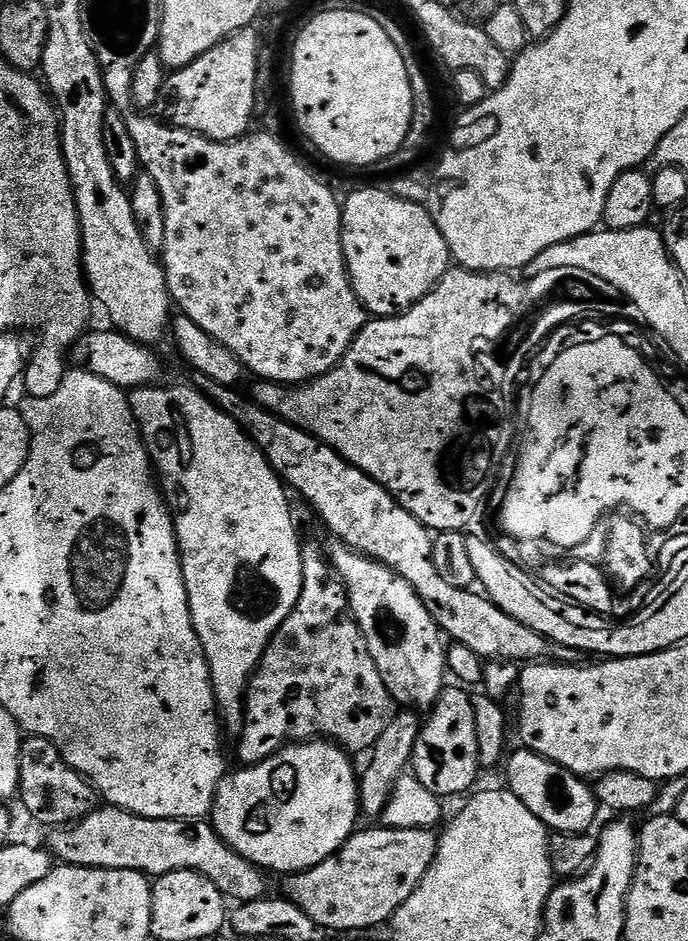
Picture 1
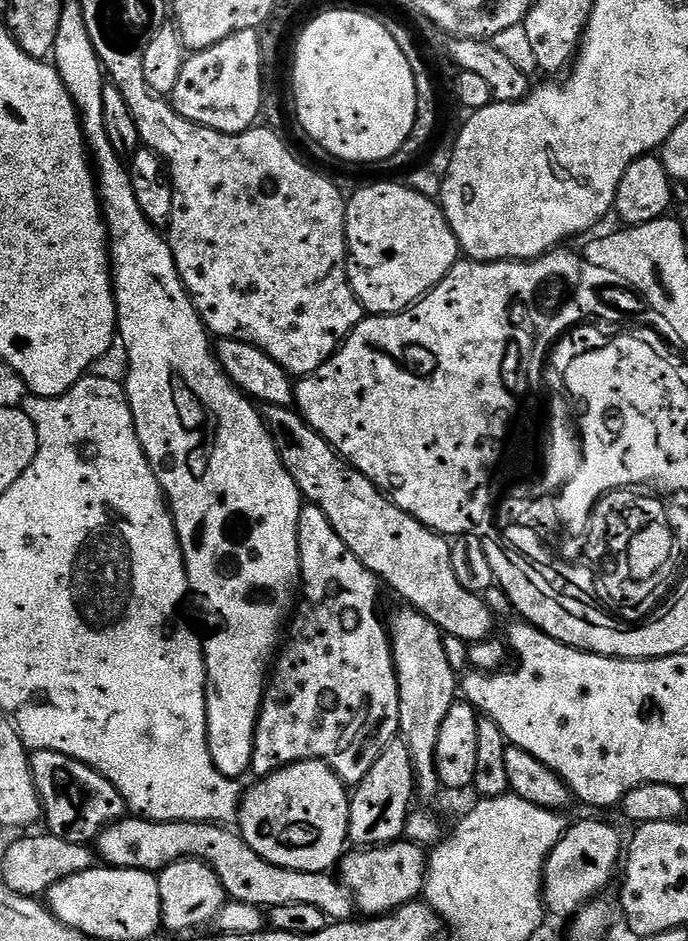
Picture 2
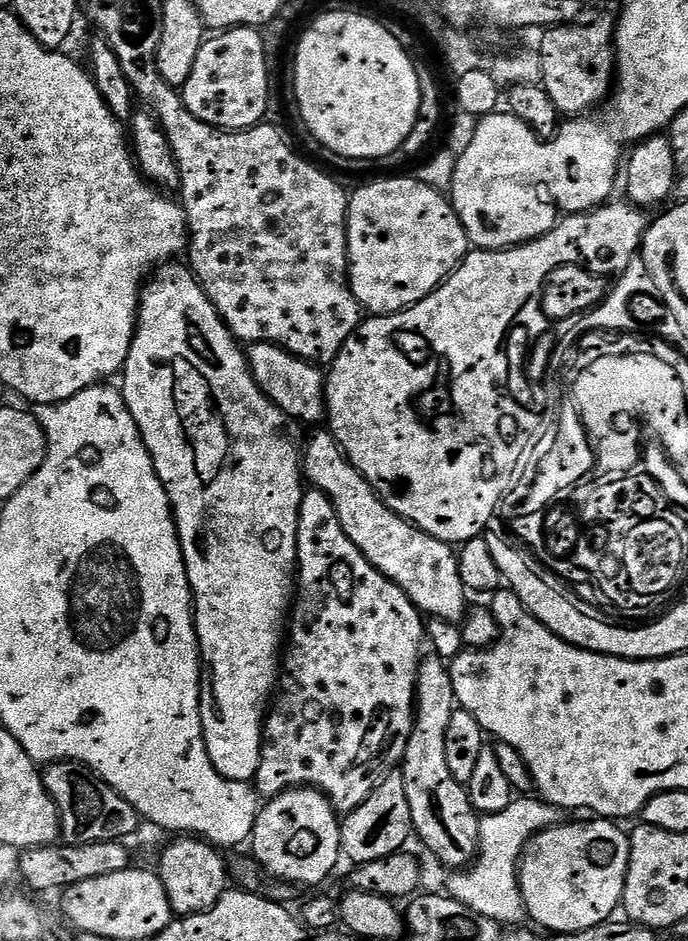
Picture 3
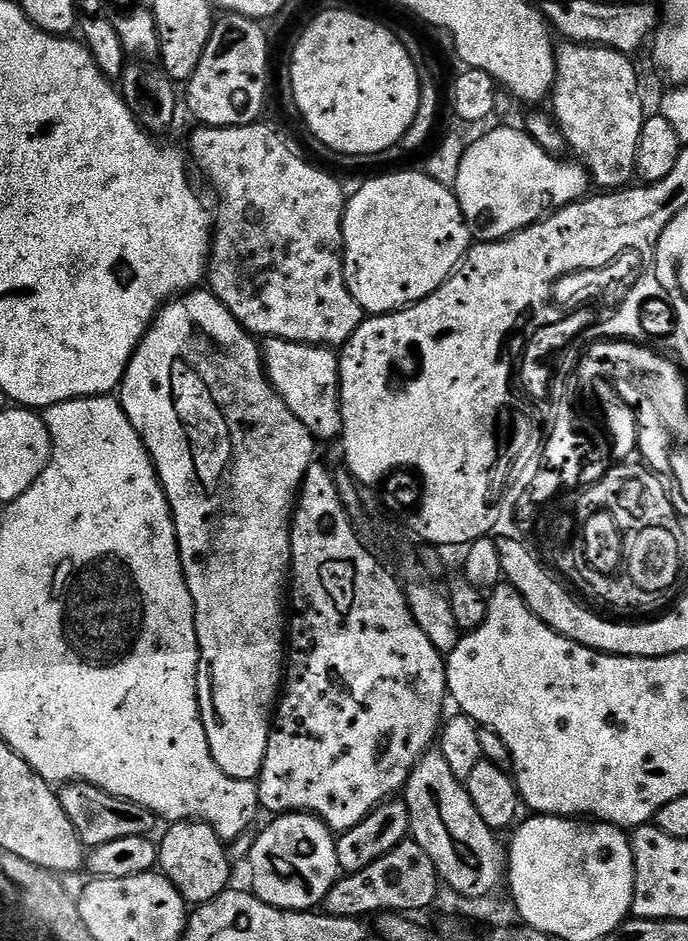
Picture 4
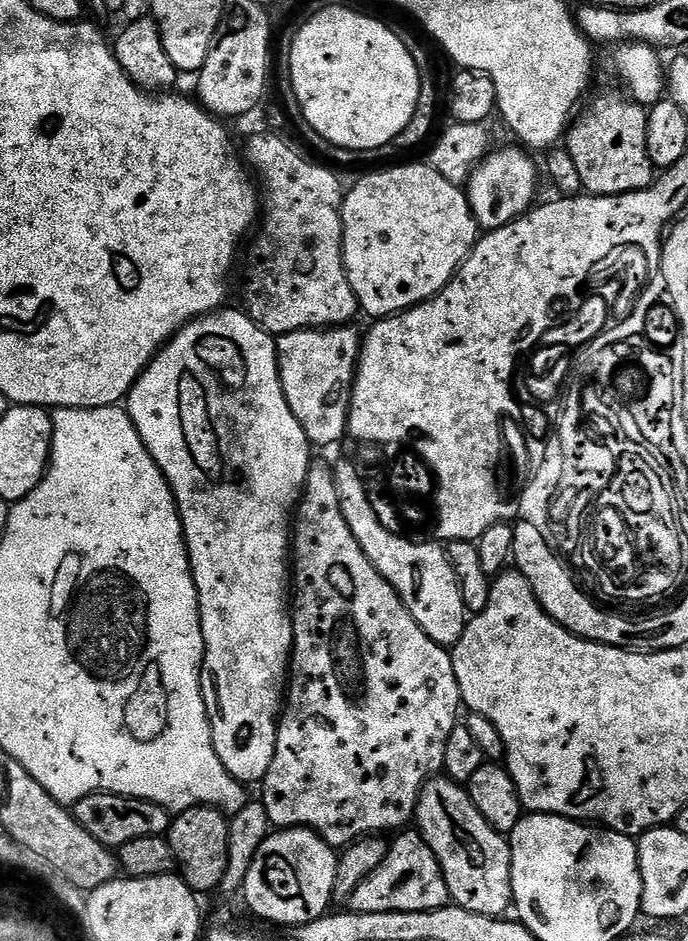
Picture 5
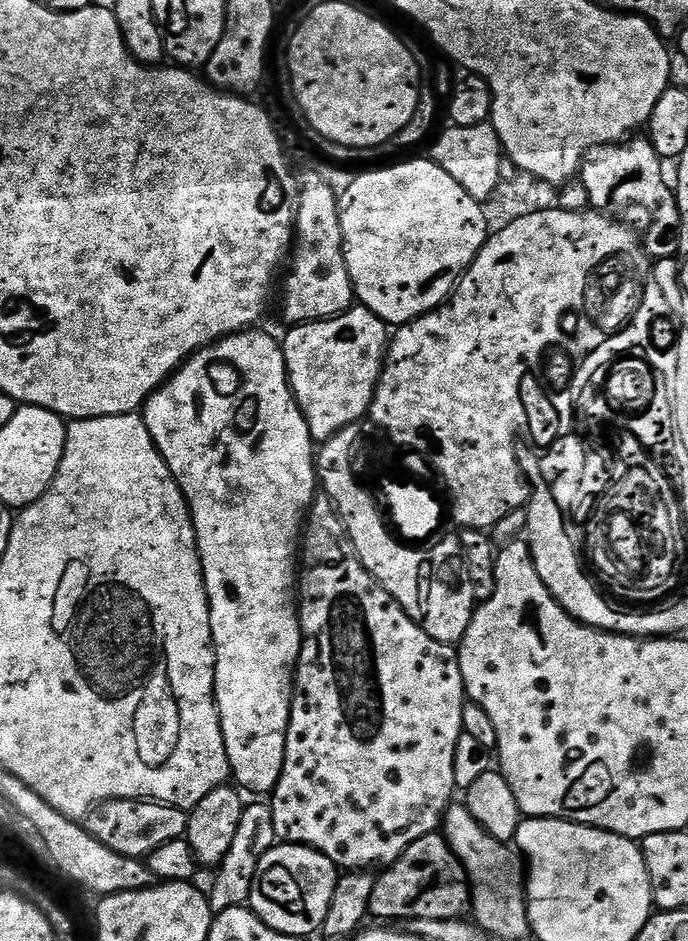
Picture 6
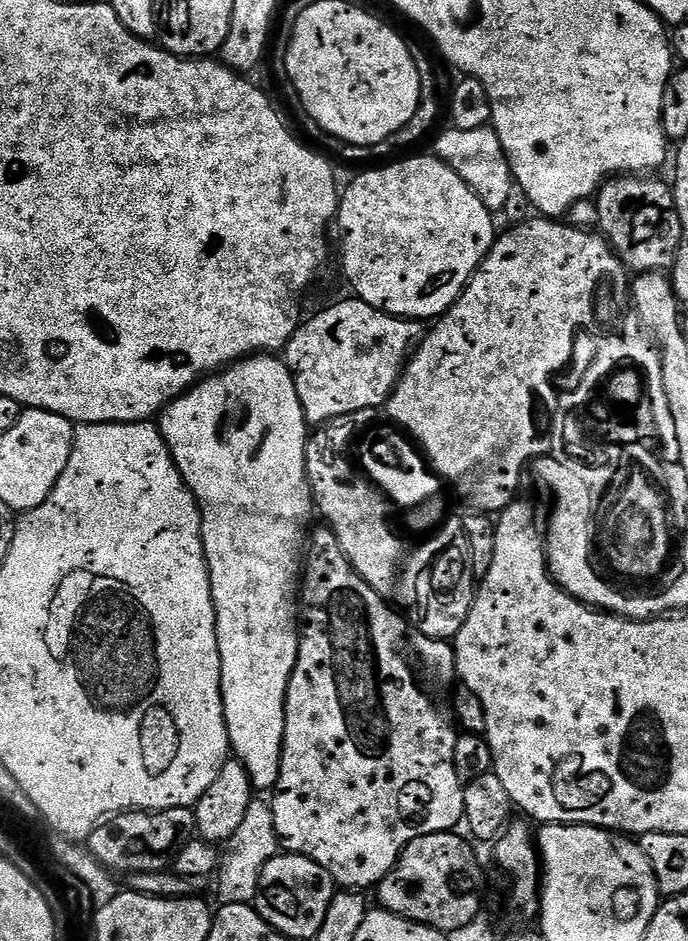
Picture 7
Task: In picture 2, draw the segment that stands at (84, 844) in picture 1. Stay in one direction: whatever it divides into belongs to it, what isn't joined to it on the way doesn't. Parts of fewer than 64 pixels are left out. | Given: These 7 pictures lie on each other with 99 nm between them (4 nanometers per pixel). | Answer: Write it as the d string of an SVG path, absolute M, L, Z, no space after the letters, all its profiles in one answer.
M121 818L100 831L94 852L110 868L133 868L159 874L179 860L201 860L218 874L225 893L232 900L246 902L261 910L278 906L318 906L329 921L350 920L354 916L352 896L328 872L303 872L274 866L249 846L239 831L224 824L206 822L162 822L143 818Z

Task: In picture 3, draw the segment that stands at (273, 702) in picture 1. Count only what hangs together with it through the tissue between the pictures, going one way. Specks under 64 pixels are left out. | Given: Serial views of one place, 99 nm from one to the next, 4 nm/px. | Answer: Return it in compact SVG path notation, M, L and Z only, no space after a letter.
M308 490L300 504L298 534L296 535L296 563L298 565L298 591L290 608L290 623L286 628L286 647L282 652L282 663L278 668L278 687L274 699L266 712L262 743L260 746L260 765L256 771L254 787L261 797L281 796L289 788L314 788L324 793L332 801L337 813L347 814L362 804L369 793L380 783L379 768L388 768L391 764L399 765L404 758L405 744L412 732L414 723L414 705L416 703L416 674L420 671L422 653L420 647L426 644L426 620L420 609L410 602L408 595L387 580L381 572L372 567L365 556L346 538L336 511L321 492Z

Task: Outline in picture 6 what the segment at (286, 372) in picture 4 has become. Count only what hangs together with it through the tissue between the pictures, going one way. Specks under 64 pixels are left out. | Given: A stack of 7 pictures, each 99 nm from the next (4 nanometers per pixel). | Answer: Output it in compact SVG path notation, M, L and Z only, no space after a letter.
M353 306L347 312L343 312L341 316L331 316L328 320L315 320L309 324L298 324L287 329L289 332L282 336L282 347L284 349L284 361L286 362L286 370L288 371L288 385L292 387L294 398L298 402L298 406L302 410L302 414L308 420L310 426L310 434L313 441L323 442L328 440L334 434L338 434L344 428L349 428L353 424L358 424L368 415L368 407L372 404L372 395L376 392L376 384L380 381L380 371L384 369L384 357L388 350L388 342L390 339L389 325L384 323L382 318L378 318L374 313L363 306Z

